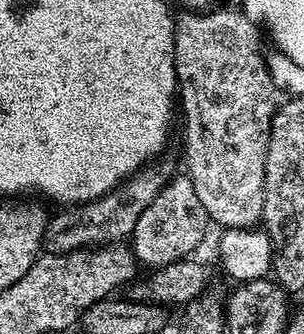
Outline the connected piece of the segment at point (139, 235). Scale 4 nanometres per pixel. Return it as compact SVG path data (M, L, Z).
M180 174L176 180L175 177L168 179L157 198L153 198L153 202L149 202L148 208L141 214L141 218L137 218L137 226L129 237L129 247L142 267L145 265L156 270L188 259L194 253L191 251L202 242L207 227L207 211L197 199L190 176Z

